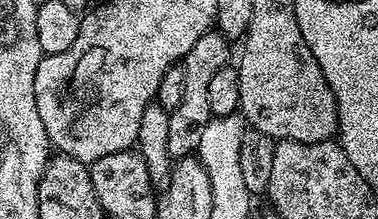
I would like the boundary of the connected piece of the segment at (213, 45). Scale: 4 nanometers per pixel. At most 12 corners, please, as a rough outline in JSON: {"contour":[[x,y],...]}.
{"contour":[[210,30],[191,46],[183,102],[169,113],[174,158],[196,153],[213,119],[207,82],[230,63]]}

